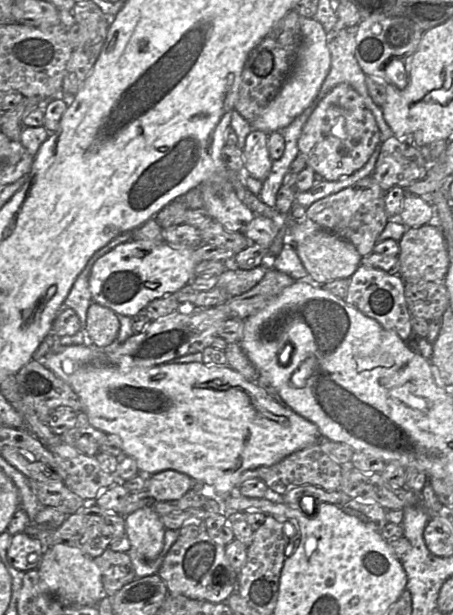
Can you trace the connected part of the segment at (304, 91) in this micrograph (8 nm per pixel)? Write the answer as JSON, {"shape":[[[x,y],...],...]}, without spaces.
{"shape":[[[300,16],[300,28],[302,42],[294,67],[274,100],[251,122],[253,129],[270,134],[288,126],[312,103],[329,73],[328,33],[315,18]]]}

